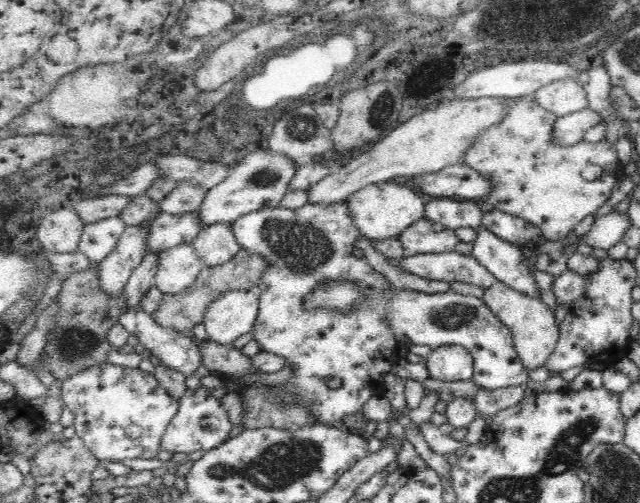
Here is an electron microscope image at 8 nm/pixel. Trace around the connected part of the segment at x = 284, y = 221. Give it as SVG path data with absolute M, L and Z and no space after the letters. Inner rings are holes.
M347 200L341 203L306 203L295 210L283 208L264 208L249 212L231 223L233 234L241 249L254 252L267 261L263 276L257 286L260 295L258 315L252 330L254 339L261 350L279 354L285 358L286 365L293 364L294 376L285 384L278 385L280 393L276 398L286 404L298 403L308 408L318 422L342 428L343 420L358 413L371 396L384 394L383 378L391 373L391 368L400 360L397 337L388 324L387 294L393 292L391 284L381 273L375 271L365 257L357 258L353 252L355 240L362 236L355 227L353 210ZM352 280L356 282L366 299L356 311L333 311L325 307L305 309L303 298L313 292L321 282ZM331 378L341 378L339 388L329 388Z

